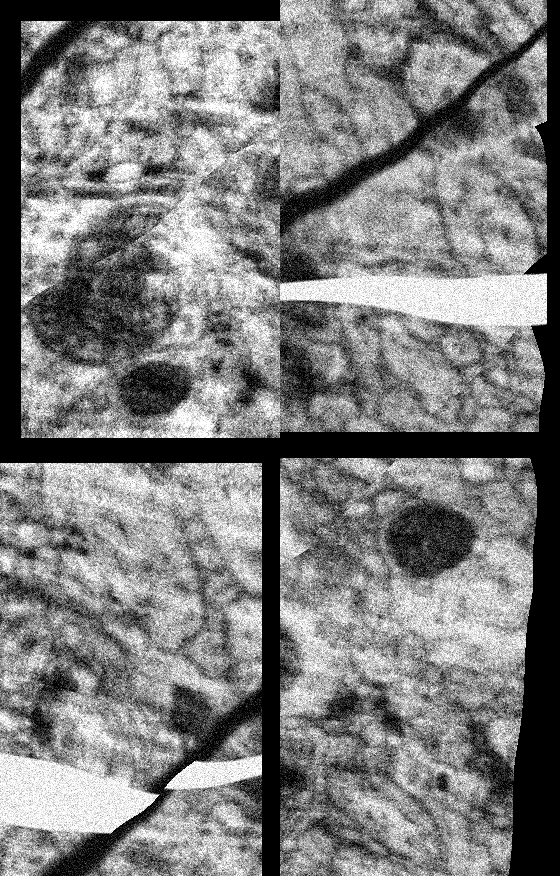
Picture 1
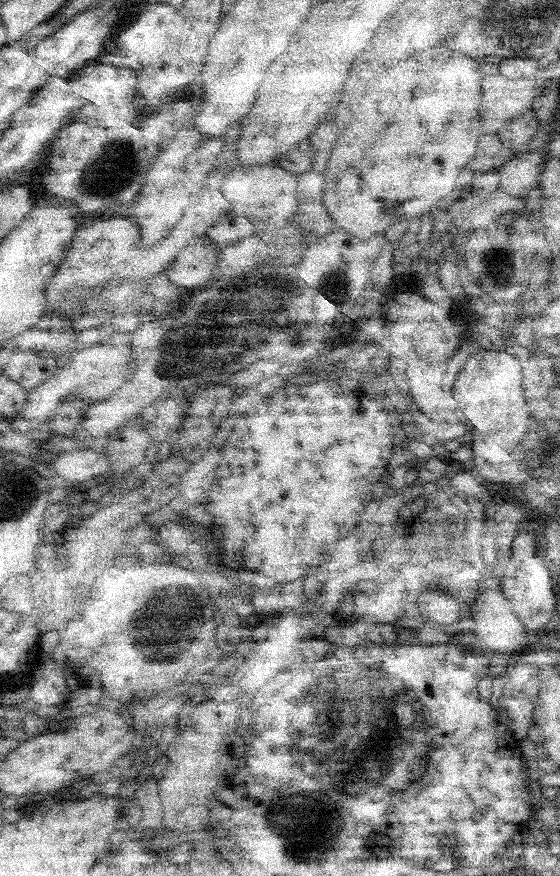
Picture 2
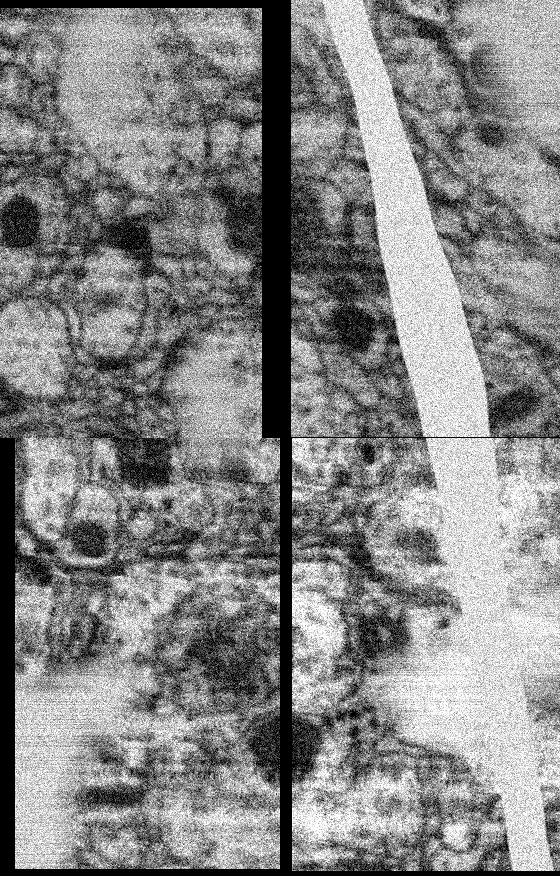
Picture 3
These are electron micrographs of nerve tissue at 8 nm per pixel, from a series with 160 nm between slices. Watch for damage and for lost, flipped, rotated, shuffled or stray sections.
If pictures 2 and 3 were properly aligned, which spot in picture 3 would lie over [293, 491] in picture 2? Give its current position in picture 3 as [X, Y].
[249, 423]

